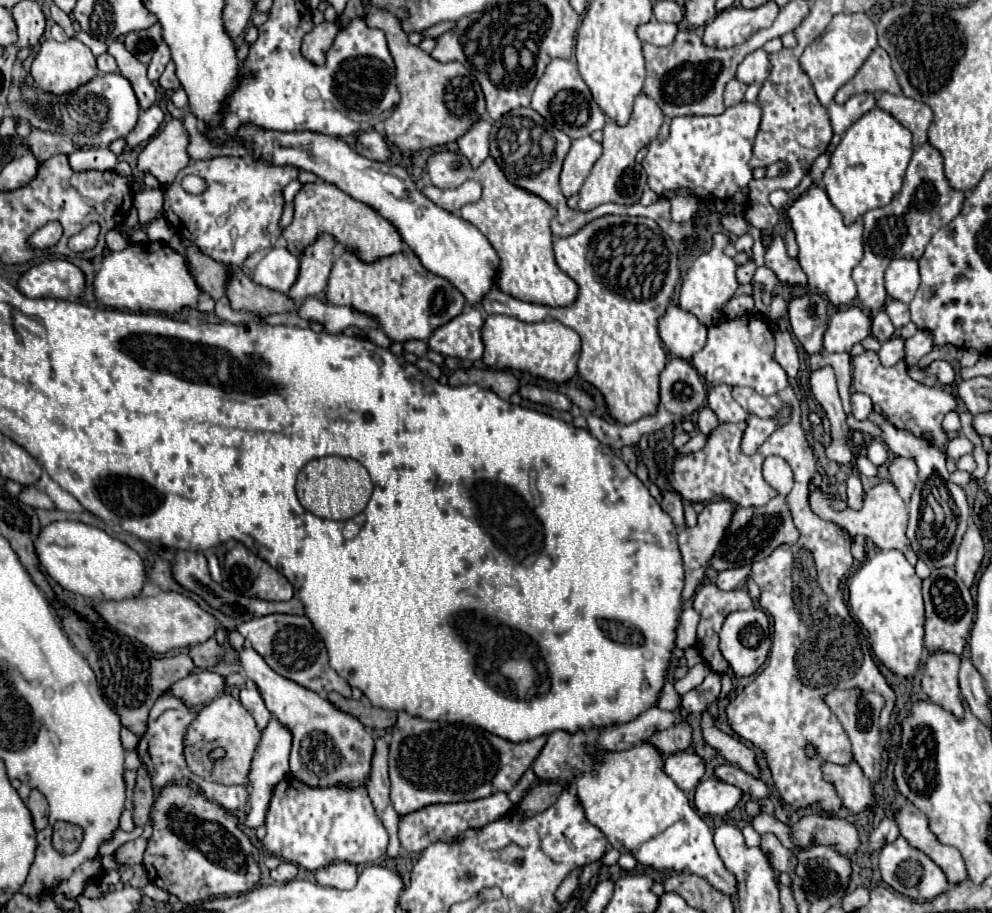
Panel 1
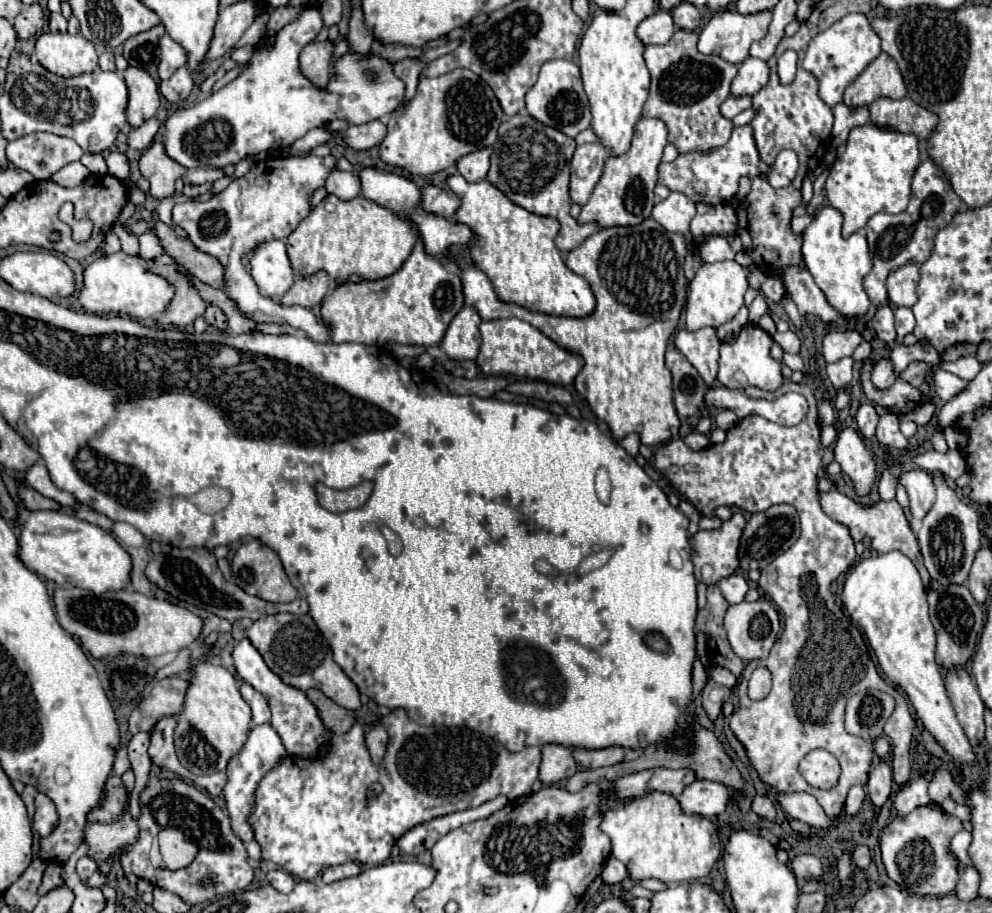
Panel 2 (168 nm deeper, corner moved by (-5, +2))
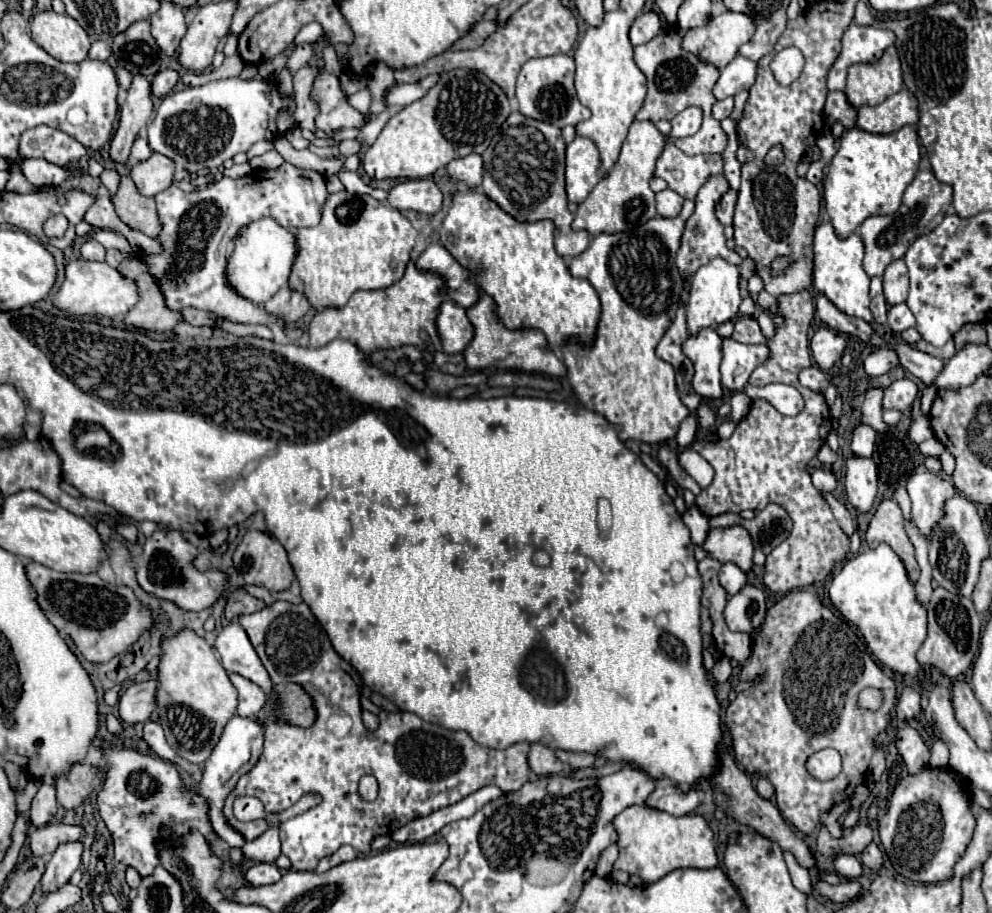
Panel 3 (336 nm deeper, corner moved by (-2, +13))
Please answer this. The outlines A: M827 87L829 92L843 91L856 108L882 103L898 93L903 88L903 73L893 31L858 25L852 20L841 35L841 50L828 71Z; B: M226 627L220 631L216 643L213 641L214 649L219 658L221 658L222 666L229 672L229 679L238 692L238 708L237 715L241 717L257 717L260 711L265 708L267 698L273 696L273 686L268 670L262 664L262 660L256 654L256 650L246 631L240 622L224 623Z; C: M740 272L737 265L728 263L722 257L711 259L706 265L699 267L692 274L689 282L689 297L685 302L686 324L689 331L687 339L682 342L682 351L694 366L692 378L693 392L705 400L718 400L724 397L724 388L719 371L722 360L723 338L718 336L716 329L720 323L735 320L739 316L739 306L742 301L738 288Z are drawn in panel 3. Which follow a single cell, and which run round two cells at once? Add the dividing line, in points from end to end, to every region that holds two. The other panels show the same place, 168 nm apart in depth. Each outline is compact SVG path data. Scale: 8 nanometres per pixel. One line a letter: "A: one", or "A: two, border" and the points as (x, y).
A: two, border (894, 44), (892, 43), (888, 46), (875, 59), (852, 64), (846, 70), (843, 90)
B: two, border (229, 672), (238, 672), (252, 680), (267, 697)
C: two, border (715, 330), (711, 327), (703, 327), (695, 334), (689, 335)

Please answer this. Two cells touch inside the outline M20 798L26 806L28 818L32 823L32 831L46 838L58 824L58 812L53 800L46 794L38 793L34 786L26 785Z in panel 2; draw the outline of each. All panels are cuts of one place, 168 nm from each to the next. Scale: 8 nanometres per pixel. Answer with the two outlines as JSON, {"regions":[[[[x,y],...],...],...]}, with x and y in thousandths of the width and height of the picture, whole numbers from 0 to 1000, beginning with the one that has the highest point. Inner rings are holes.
{"regions":[[[[26,860],[25,865],[21,867],[20,874],[23,875],[23,878],[26,883],[28,896],[34,896],[34,889],[36,888],[36,883],[34,882],[35,874],[38,870],[38,865],[34,861]]],[[[43,869],[37,870],[34,882],[36,888],[34,889],[34,896],[31,897],[32,910],[39,913],[41,918],[46,918],[58,903],[56,883],[54,883],[53,876]]]]}

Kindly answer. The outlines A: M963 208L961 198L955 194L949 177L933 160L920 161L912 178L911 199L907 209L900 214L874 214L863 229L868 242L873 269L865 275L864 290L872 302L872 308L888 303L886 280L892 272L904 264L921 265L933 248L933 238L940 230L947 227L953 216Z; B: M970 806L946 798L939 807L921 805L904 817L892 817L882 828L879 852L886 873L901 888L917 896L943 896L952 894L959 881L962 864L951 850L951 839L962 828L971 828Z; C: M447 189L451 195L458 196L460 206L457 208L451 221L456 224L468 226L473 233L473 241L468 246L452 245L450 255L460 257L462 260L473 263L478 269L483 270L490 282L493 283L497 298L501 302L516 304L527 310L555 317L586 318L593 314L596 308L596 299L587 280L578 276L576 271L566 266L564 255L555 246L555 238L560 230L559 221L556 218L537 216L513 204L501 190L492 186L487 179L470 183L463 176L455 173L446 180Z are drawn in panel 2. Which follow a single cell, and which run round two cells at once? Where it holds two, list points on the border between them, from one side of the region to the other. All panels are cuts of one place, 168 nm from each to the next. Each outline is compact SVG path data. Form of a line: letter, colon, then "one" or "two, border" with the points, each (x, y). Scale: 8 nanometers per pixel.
A: one
B: two, border (939, 807), (941, 806), (961, 822)
C: one

